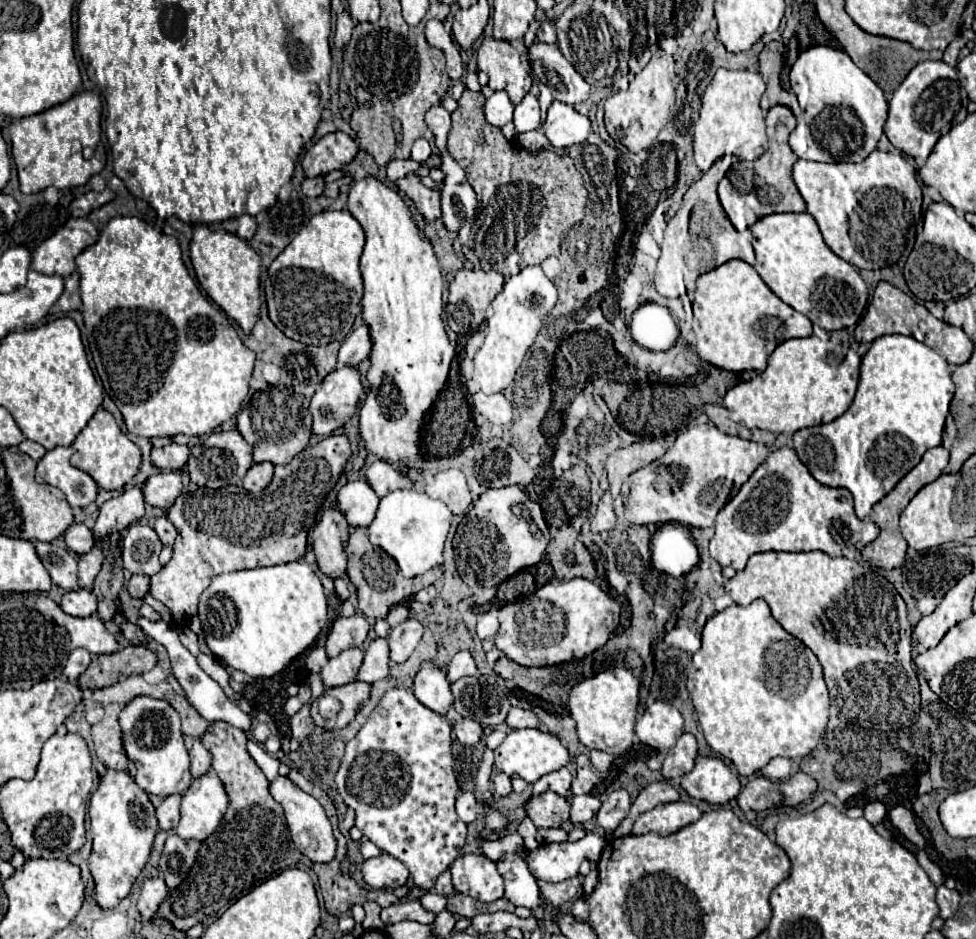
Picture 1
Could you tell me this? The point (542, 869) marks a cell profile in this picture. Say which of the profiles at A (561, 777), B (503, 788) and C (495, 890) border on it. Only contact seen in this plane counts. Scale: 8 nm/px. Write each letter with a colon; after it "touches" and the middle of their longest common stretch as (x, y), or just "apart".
A: apart
B: apart
C: apart

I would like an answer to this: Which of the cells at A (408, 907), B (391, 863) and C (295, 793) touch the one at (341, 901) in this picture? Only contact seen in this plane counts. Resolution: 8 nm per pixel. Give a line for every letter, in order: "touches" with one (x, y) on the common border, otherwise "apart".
A: touches (389, 904)
B: touches (381, 889)
C: touches (336, 846)

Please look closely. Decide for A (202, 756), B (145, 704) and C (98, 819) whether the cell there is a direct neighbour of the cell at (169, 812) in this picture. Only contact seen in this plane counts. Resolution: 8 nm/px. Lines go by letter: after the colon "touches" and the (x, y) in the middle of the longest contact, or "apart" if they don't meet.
A: apart
B: touches (171, 795)
C: touches (156, 818)

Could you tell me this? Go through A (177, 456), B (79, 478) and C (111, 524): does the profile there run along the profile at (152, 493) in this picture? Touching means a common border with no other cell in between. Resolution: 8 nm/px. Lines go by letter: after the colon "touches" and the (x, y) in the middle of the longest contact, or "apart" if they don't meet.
A: touches (171, 470)
B: apart
C: touches (143, 496)

